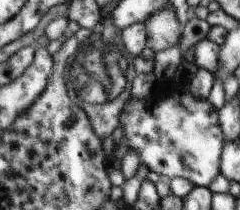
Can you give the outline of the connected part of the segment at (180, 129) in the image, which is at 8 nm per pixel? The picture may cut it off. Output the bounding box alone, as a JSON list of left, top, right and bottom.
[120,78,223,187]

